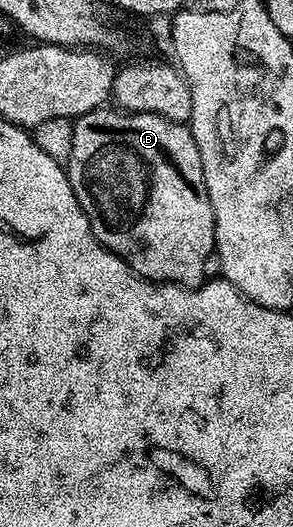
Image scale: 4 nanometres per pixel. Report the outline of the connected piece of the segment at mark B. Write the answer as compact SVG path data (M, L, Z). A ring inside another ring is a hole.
M99 108L81 114L73 119L72 156L65 162L66 175L72 184L72 192L76 192L76 200L80 200L80 208L84 208L84 216L88 216L88 224L92 228L92 236L104 248L108 248L116 256L120 256L141 278L150 282L170 282L173 286L183 286L195 290L207 281L206 261L211 261L214 248L214 213L212 200L208 200L208 188L204 184L204 168L200 164L200 148L196 148L196 140L192 136L189 125L173 122L159 114L128 114L117 108Z

